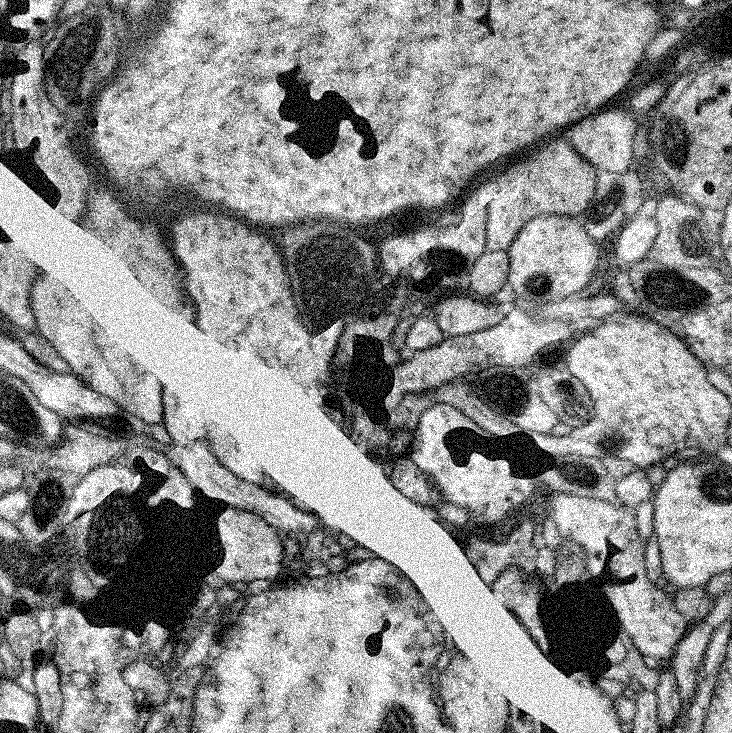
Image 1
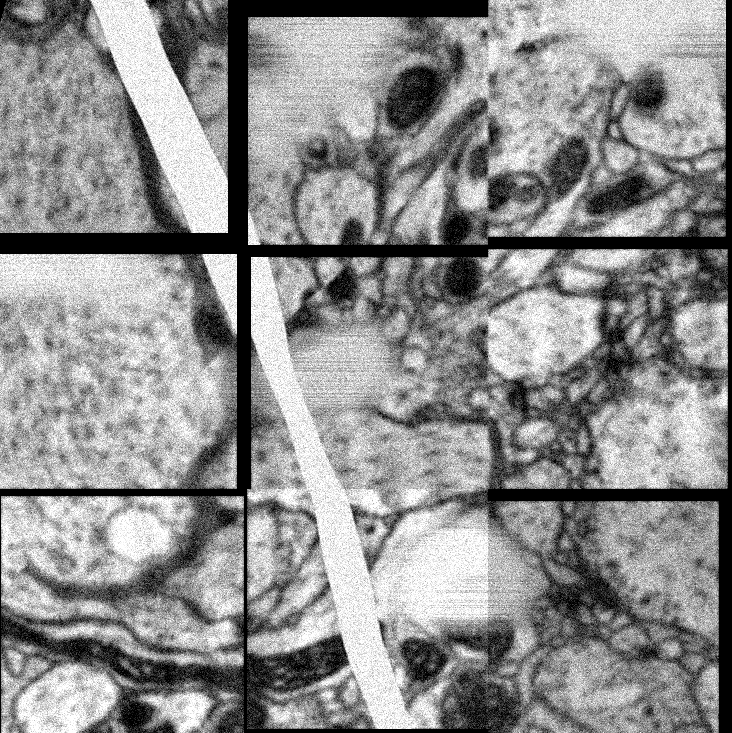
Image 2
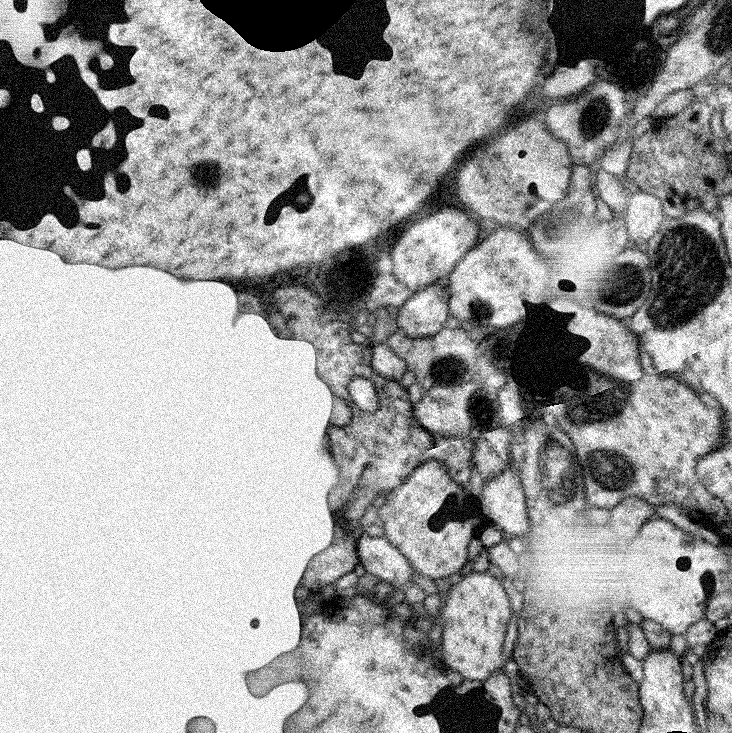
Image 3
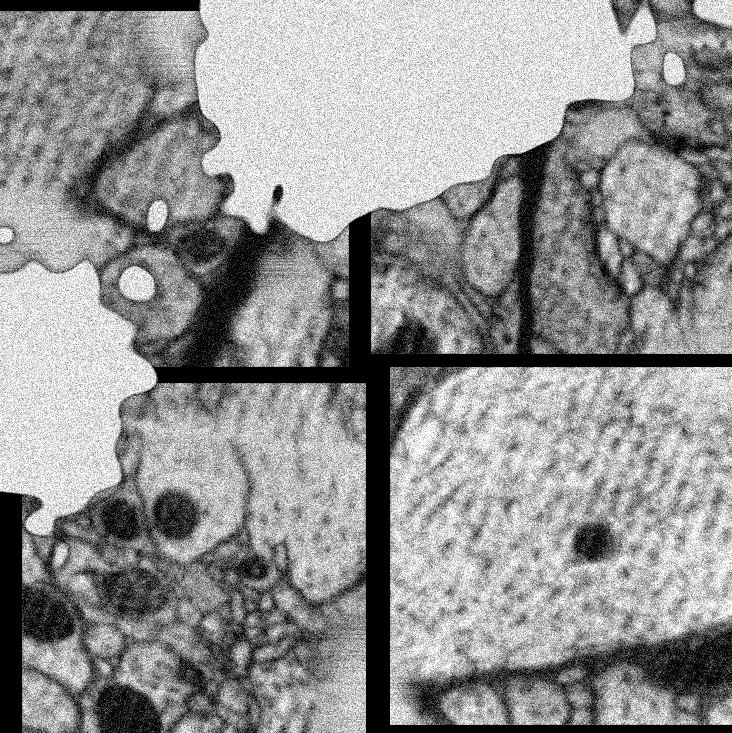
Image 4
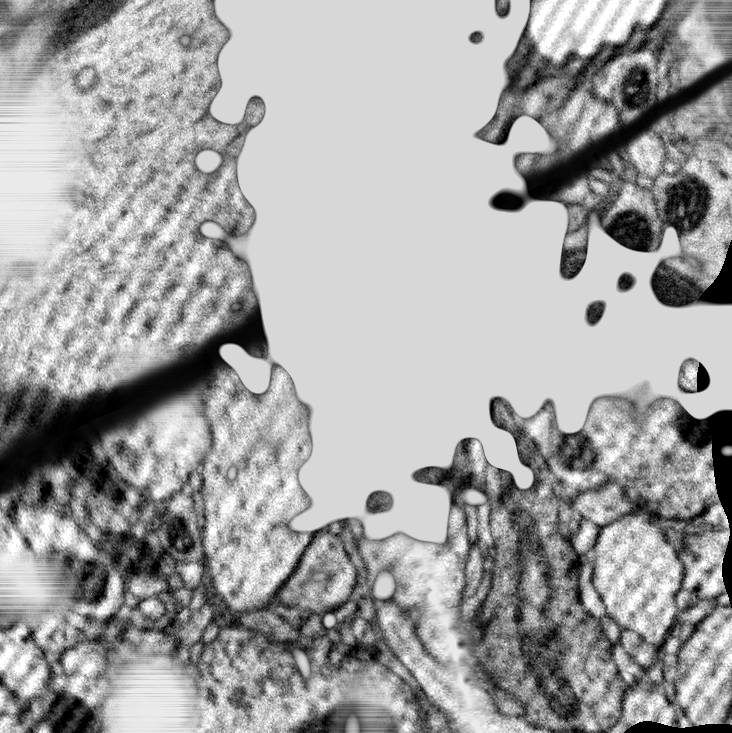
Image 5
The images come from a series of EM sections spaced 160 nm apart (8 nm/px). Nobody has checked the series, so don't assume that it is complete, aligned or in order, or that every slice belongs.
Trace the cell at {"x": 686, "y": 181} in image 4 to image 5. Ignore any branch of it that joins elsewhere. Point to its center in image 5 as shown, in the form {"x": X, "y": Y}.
{"x": 637, "y": 572}

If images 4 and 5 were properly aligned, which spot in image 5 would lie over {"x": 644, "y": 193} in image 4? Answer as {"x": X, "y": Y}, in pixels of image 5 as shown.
{"x": 635, "y": 561}

